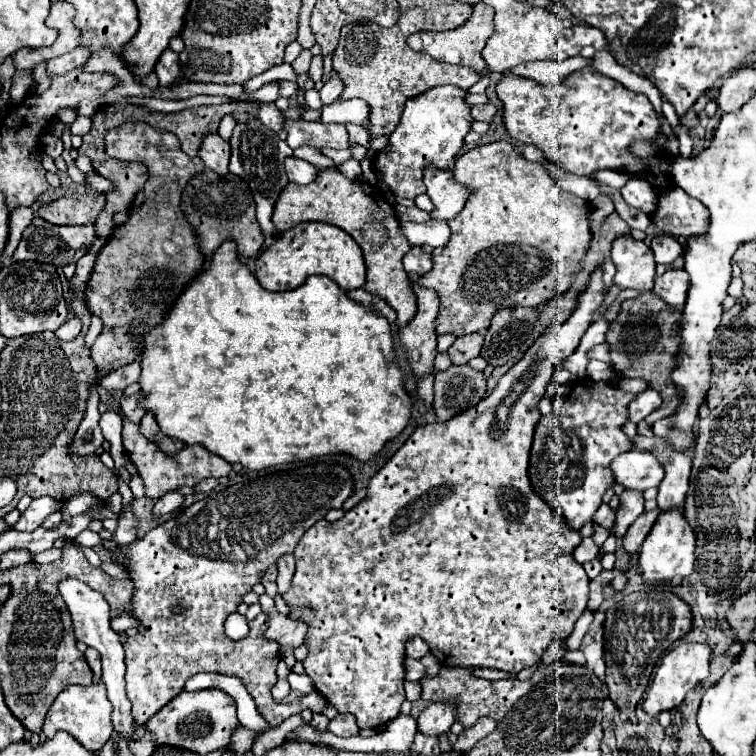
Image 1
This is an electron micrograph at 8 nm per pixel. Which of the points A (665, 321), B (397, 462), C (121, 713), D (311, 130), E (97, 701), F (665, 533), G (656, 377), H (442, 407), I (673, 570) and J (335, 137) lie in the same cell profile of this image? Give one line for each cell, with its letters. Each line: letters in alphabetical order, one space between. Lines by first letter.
A G
B
C
D J
E
F I
H

